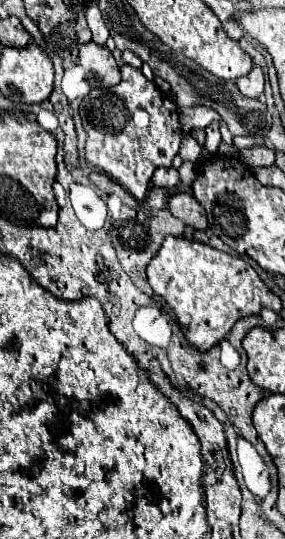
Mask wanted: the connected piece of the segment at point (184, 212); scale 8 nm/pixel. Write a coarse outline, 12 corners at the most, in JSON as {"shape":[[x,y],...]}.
{"shape":[[175,193],[167,207],[193,229],[207,227],[207,215],[193,195]]}

